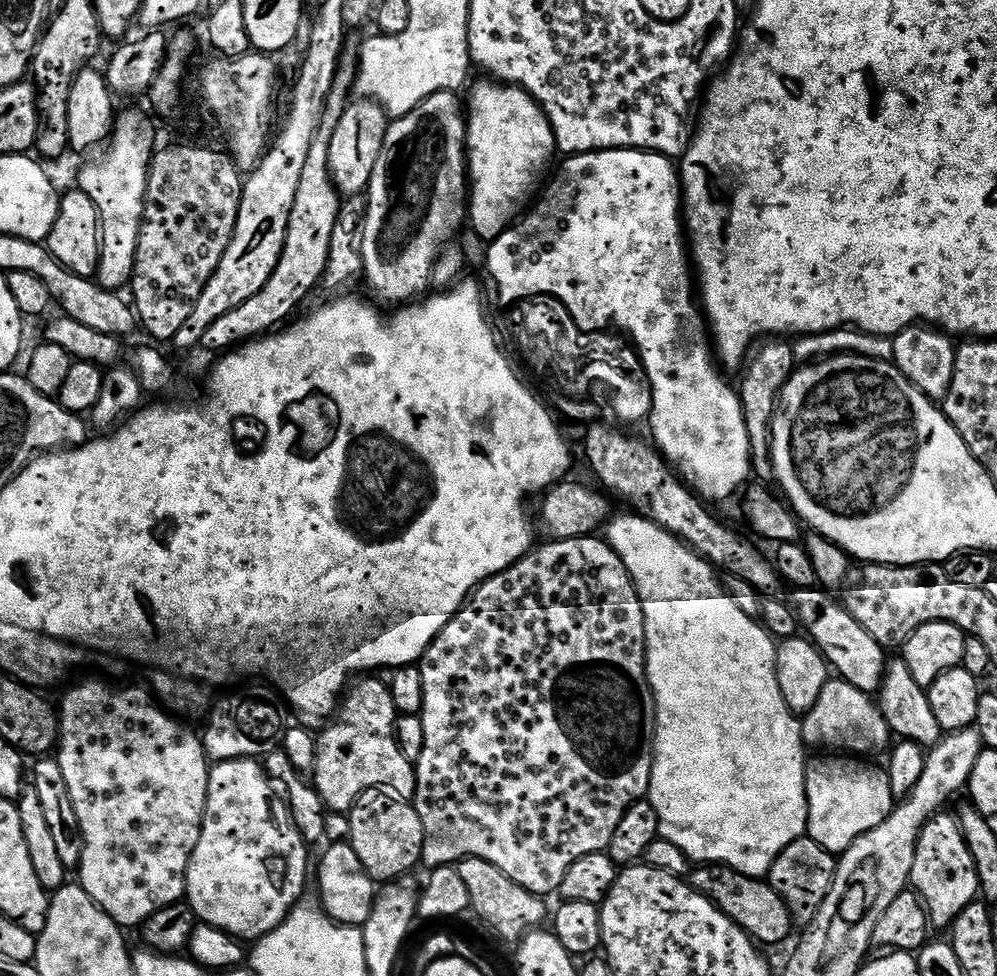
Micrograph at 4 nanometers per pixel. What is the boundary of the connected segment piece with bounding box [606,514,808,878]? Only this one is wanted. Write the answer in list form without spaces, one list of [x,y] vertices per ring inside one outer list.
[[[639,514],[628,516],[613,515],[606,525],[606,539],[622,558],[630,578],[634,582],[636,592],[640,595],[646,626],[646,663],[648,666],[648,681],[656,703],[656,746],[652,757],[652,777],[646,799],[658,810],[660,836],[663,839],[680,845],[680,849],[688,855],[688,859],[697,865],[725,864],[736,872],[757,878],[767,877],[768,871],[774,866],[778,854],[790,846],[790,842],[801,839],[808,830],[808,799],[804,789],[804,733],[797,713],[791,712],[786,706],[786,698],[782,698],[782,690],[778,686],[776,673],[777,641],[769,636],[763,623],[748,617],[735,604],[735,598],[722,587],[721,577],[717,569],[708,561],[703,560],[698,553],[693,552],[688,545],[683,544],[676,536],[671,536],[662,530],[652,520]]]

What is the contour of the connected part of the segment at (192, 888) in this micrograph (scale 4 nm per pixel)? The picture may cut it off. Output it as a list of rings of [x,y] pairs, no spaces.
[[[259,759],[222,760],[213,763],[208,774],[208,797],[206,798],[202,830],[198,838],[198,846],[194,846],[194,854],[190,858],[190,866],[186,874],[186,886],[184,887],[186,902],[194,910],[199,923],[214,926],[245,942],[255,942],[284,923],[284,919],[292,913],[292,909],[301,903],[300,895],[303,894],[304,883],[308,880],[308,852],[310,852],[309,845],[305,844],[295,822],[292,821],[292,811],[288,809],[285,797],[274,787],[273,780],[265,772],[264,765]]]

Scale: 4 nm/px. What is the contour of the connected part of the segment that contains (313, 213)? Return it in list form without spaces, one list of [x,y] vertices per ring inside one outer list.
[[[348,58],[341,59],[332,92],[329,93],[328,103],[324,107],[320,135],[310,146],[310,158],[306,158],[306,170],[302,170],[302,186],[298,186],[298,198],[294,202],[284,253],[270,282],[266,282],[266,286],[262,286],[262,290],[254,294],[250,302],[246,302],[238,310],[230,310],[230,314],[222,314],[222,318],[218,318],[218,322],[214,322],[210,330],[206,330],[203,342],[205,349],[209,348],[210,351],[216,352],[215,354],[220,354],[253,338],[271,333],[289,319],[287,308],[291,306],[296,292],[312,292],[316,284],[318,288],[323,281],[330,258],[330,240],[334,238],[334,222],[338,222],[342,203],[341,193],[337,192],[332,182],[332,172],[328,168],[328,139],[334,134],[345,108],[350,103],[350,93],[354,88],[357,71],[357,65],[353,61],[351,64]]]

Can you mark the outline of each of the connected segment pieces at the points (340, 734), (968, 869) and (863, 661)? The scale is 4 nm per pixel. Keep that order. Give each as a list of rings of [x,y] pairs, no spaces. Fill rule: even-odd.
[[[376,678],[357,679],[347,689],[334,719],[327,725],[329,728],[316,736],[314,783],[332,814],[351,812],[357,798],[371,788],[393,788],[398,790],[398,794],[409,798],[416,794],[413,761],[402,754],[396,741],[398,713],[392,689],[385,681],[383,684],[372,679]]]
[[[944,815],[932,816],[920,831],[910,884],[924,901],[931,927],[948,930],[958,918],[958,914],[966,910],[966,906],[977,903],[981,891],[976,863],[960,829],[960,821],[955,815]]]
[[[819,587],[797,588],[791,593],[791,607],[794,609],[807,639],[811,640],[825,660],[834,669],[835,675],[841,680],[850,682],[858,690],[869,694],[879,693],[884,681],[884,670],[886,667],[886,649],[858,622],[839,599],[831,600],[827,591]]]

